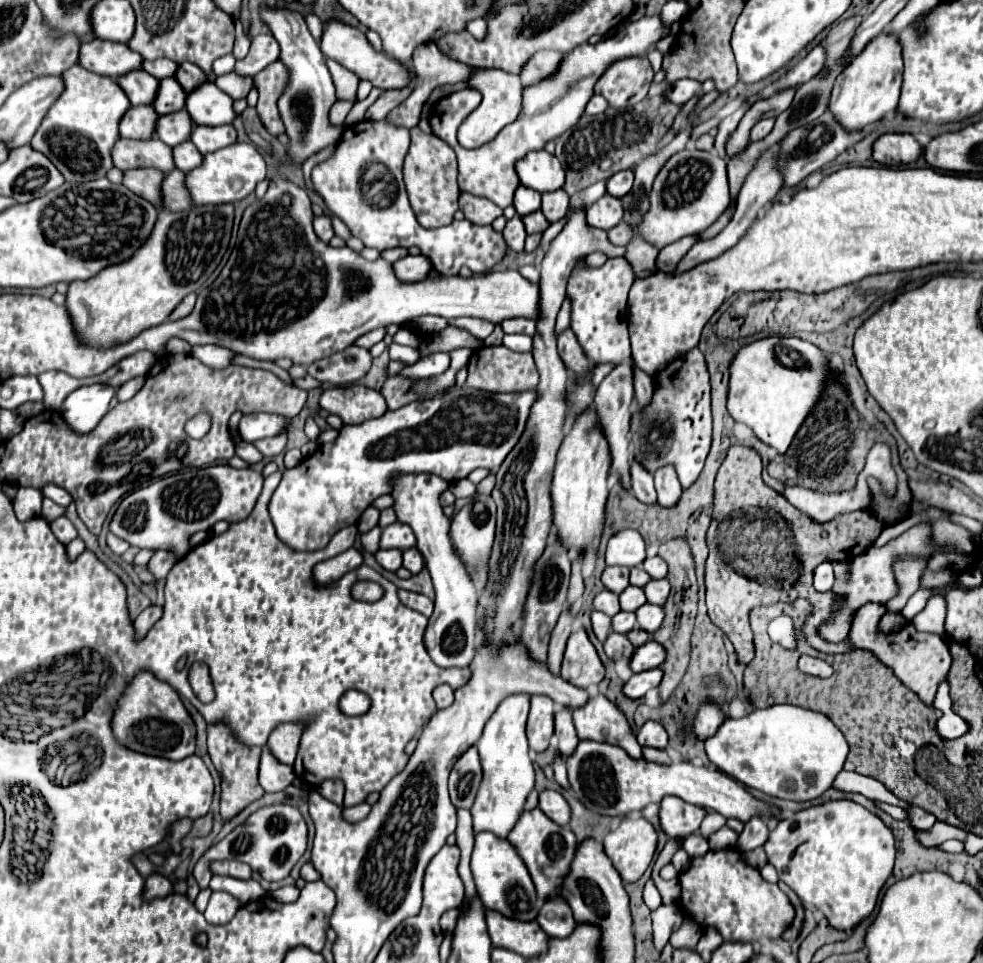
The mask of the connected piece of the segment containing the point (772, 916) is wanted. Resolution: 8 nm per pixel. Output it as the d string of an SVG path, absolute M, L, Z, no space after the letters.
M736 848L728 850L710 850L700 858L690 862L690 868L680 874L680 906L692 916L700 926L714 926L720 930L726 942L752 942L756 938L778 938L794 918L794 908L788 896L778 888L778 884L770 884L762 880L760 872L746 862L742 862L740 852Z

